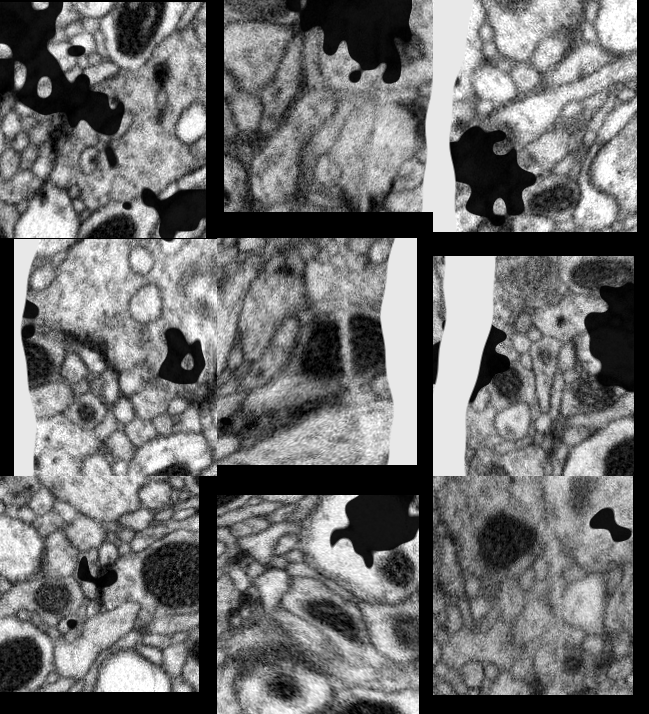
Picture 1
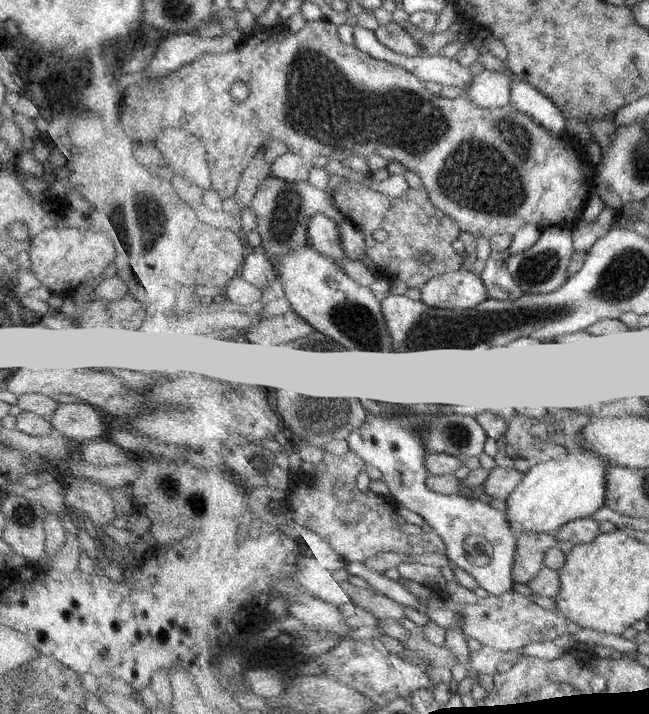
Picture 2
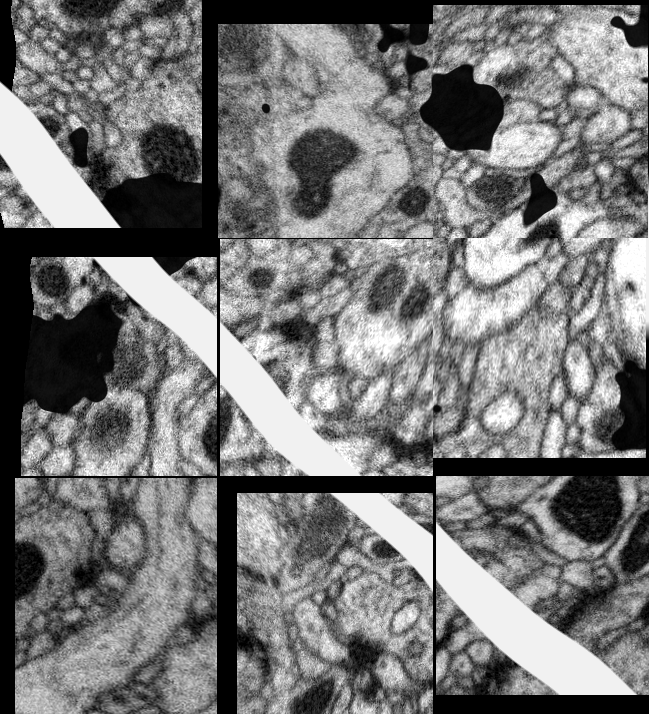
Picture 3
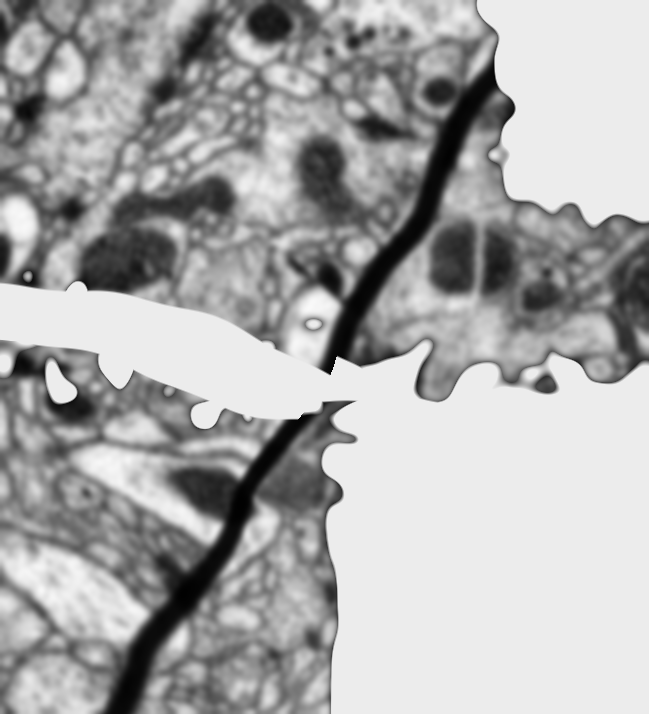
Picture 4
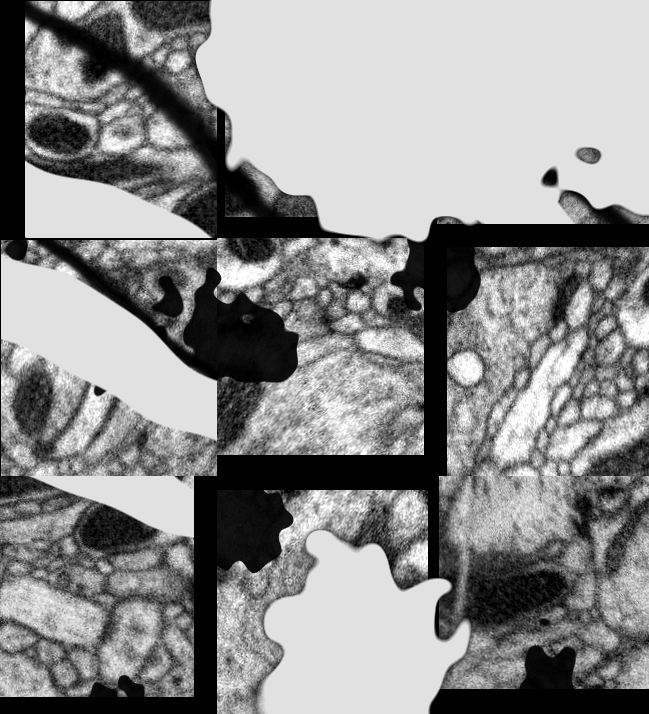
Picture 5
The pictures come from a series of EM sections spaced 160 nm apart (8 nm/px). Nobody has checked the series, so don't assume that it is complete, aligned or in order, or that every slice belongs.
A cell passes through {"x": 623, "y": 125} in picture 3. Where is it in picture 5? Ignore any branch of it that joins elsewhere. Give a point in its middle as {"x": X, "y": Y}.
{"x": 11, "y": 638}

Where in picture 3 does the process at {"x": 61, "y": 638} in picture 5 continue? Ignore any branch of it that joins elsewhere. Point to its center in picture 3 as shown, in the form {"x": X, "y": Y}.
{"x": 522, "y": 145}

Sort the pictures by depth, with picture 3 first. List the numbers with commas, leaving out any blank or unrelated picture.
3, 1, 5, 2, 4

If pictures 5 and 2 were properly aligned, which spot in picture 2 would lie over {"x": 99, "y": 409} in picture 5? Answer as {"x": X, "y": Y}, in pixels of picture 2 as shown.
{"x": 291, "y": 571}

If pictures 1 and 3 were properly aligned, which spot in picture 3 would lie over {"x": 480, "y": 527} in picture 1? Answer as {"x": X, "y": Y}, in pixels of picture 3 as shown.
{"x": 168, "y": 138}

